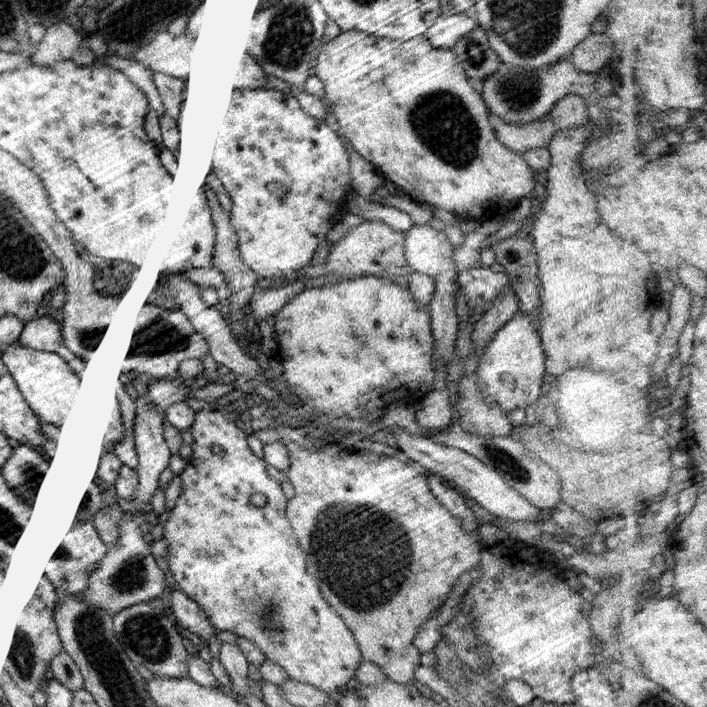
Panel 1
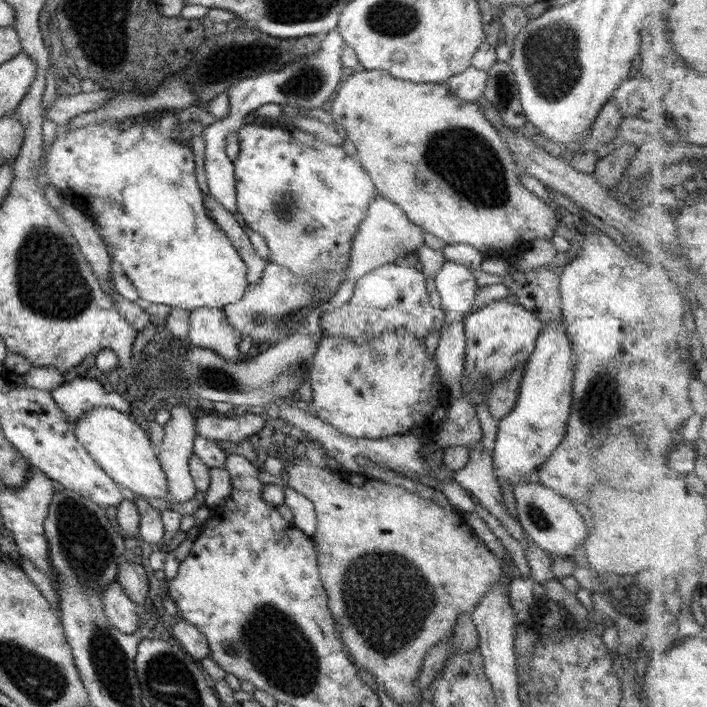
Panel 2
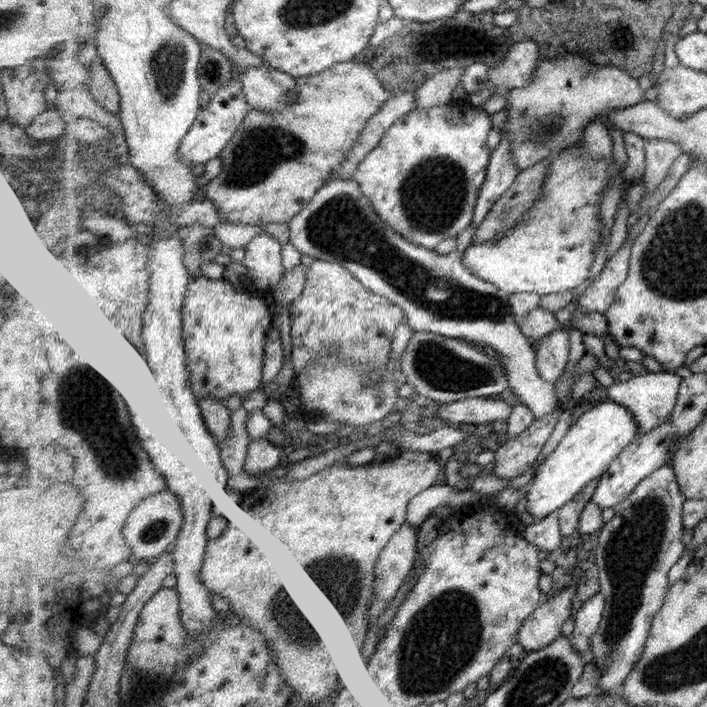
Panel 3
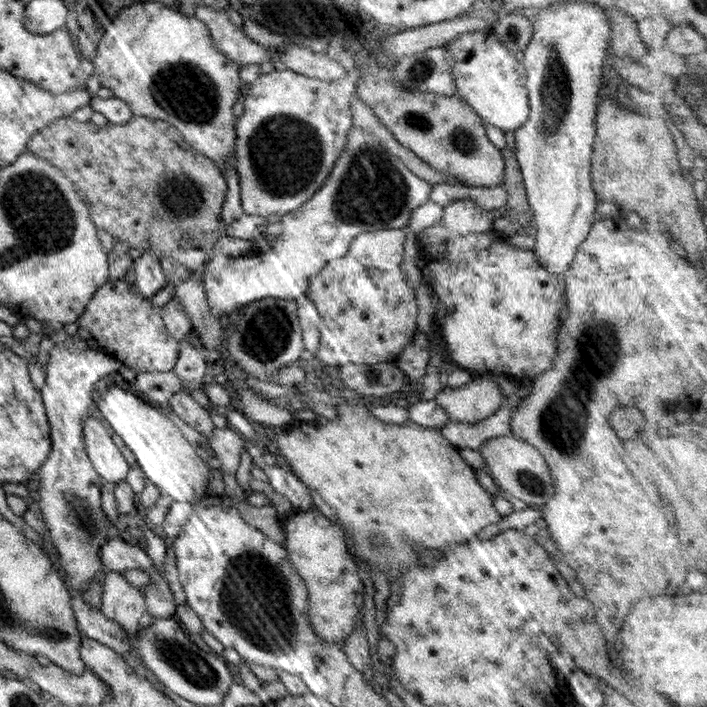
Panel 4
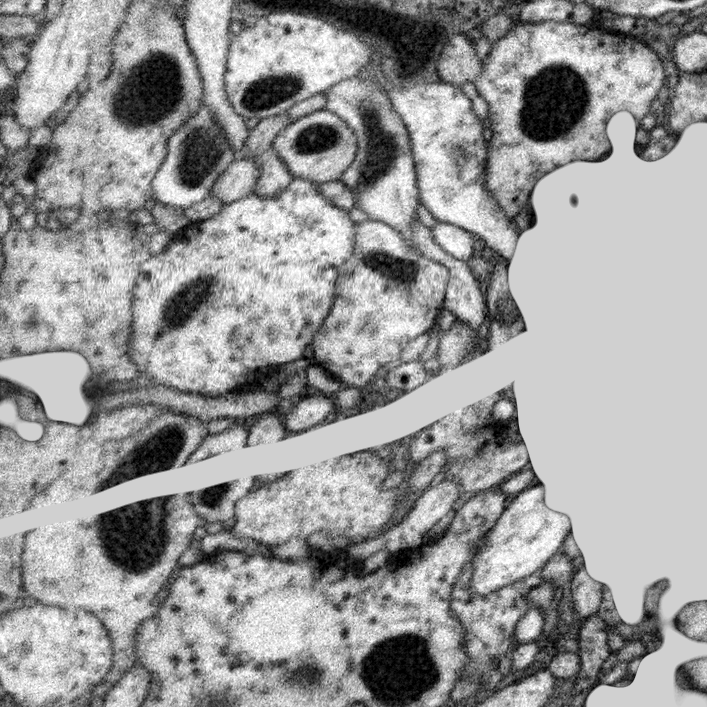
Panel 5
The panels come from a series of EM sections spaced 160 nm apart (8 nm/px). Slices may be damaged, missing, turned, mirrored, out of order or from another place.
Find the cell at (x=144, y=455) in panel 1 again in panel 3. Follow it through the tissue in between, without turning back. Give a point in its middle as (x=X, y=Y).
(x=437, y=295)

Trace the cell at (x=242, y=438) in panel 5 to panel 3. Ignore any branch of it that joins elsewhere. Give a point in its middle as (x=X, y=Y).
(x=154, y=525)

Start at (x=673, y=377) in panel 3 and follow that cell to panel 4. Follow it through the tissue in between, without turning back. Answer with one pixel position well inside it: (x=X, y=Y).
(x=69, y=501)

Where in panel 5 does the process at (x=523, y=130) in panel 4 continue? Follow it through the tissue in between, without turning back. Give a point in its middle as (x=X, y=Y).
(x=197, y=155)

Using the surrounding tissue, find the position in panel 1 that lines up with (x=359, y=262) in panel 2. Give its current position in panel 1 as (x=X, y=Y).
(x=331, y=220)

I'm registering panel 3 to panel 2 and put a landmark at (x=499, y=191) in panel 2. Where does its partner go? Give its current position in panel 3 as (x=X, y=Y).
(x=225, y=177)

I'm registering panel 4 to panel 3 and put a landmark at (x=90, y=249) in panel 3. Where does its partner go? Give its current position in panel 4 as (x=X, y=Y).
(x=633, y=225)

